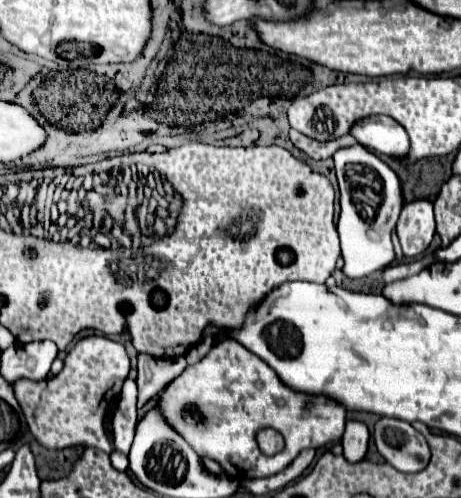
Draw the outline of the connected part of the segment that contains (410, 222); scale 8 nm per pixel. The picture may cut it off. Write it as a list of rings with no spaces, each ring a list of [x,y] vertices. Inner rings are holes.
[[[412,201],[402,207],[398,225],[398,237],[406,257],[420,257],[434,237],[434,215],[430,201]]]

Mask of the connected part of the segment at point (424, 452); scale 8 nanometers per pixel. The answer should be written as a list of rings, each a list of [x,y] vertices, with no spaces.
[[[380,419],[374,425],[378,453],[398,471],[416,473],[430,461],[430,447],[422,433],[400,419]]]

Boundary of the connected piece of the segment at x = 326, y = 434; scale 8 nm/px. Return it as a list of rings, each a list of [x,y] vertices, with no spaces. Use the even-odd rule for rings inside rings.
[[[224,337],[222,341],[218,341],[202,361],[186,367],[186,371],[162,391],[158,405],[168,425],[172,425],[172,429],[176,429],[176,433],[180,433],[180,437],[184,437],[188,445],[192,445],[198,457],[202,459],[208,457],[220,463],[220,467],[230,477],[240,481],[246,481],[250,477],[252,479],[272,477],[284,471],[298,457],[302,449],[318,449],[326,443],[340,441],[344,433],[344,425],[346,425],[346,411],[340,405],[336,405],[334,401],[328,401],[322,395],[320,397],[304,395],[304,393],[296,393],[288,389],[260,357],[256,357],[254,353],[244,349],[236,339],[230,339],[230,337]],[[264,427],[276,429],[286,443],[284,449],[272,457],[264,455],[256,443],[256,433],[258,429],[264,429]]]

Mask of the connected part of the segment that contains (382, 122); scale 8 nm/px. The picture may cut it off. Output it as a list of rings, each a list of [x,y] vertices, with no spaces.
[[[370,115],[356,121],[350,129],[350,135],[366,149],[380,155],[404,157],[410,149],[404,127],[386,115]]]

